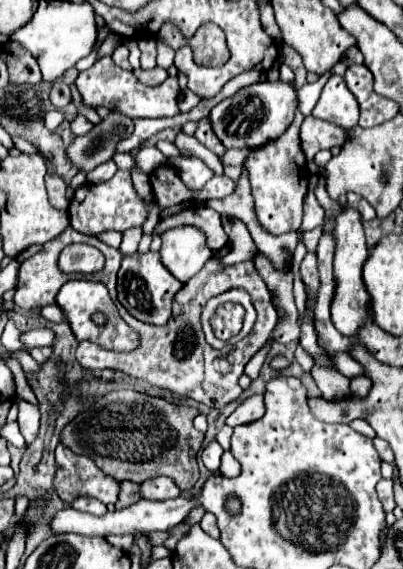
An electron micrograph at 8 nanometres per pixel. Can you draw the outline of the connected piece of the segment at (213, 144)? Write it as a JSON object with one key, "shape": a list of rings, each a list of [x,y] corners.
{"shape":[[[202,118],[202,120],[198,122],[198,130],[196,130],[194,136],[198,138],[198,142],[202,142],[204,146],[208,146],[208,150],[212,150],[214,154],[222,156],[222,154],[226,152],[226,148],[224,148],[222,142],[216,138],[216,134],[214,134],[214,130],[212,130],[212,126],[210,126],[210,118]]]}

